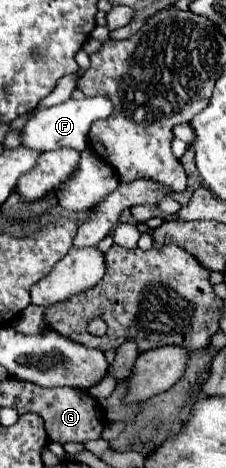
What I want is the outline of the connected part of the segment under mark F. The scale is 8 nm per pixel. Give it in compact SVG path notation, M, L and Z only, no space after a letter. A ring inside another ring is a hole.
M93 96L93 98L69 98L63 104L51 106L47 110L39 110L23 128L23 144L27 148L47 152L55 148L75 148L75 150L85 150L87 148L87 132L95 120L105 120L113 114L113 104L109 96Z

